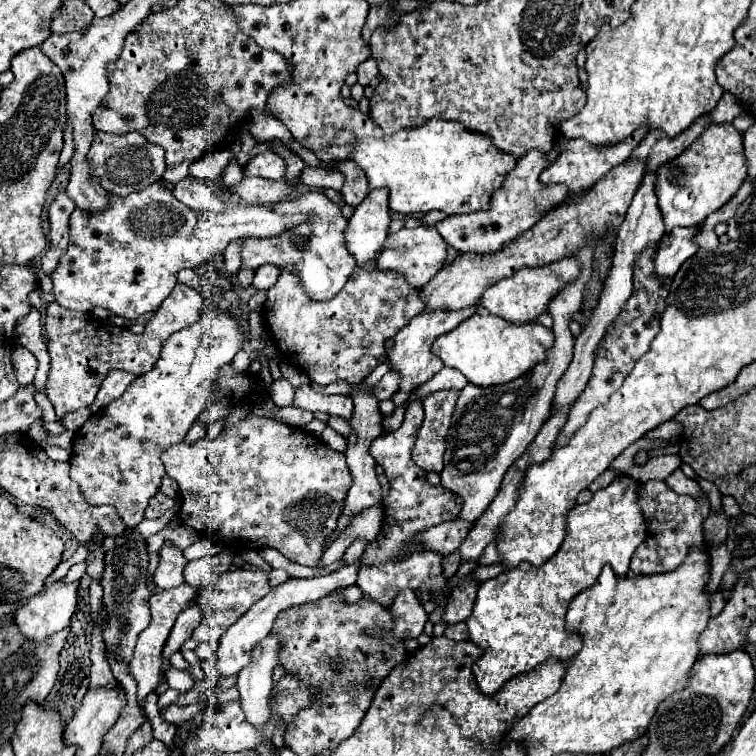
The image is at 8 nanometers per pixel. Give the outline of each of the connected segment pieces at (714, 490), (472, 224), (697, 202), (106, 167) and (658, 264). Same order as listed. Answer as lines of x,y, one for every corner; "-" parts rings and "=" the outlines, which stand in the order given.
697,478
696,481
700,487
702,487
704,493
707,495
710,501
711,509
714,511
719,511
722,507
722,496
717,486
713,482
706,479
=
532,149
532,153
526,153
516,167
506,175
504,185
492,193
490,207
480,209
472,215
452,215
436,225
438,233
446,239
448,245
452,245
458,251
478,251
478,253
496,253
506,243
514,241
528,229
532,229
544,213
548,213
554,205
566,199
568,189
564,185
540,185
540,173
548,167
546,155
=
710,125
700,137
696,149
686,149
676,159
660,167
656,181
658,207
662,211
666,233
674,227
696,227
710,213
718,211
738,191
746,179
746,161
742,151
742,135
732,125
=
98,133
98,137
92,141
86,159
90,163
92,179
98,179
106,191
120,197
126,197
134,191
148,187
152,181
162,179
166,169
164,149
160,149
158,145
150,145
140,133
126,133
126,135
=
674,229
668,237
662,237
662,241
656,249
656,255
654,255
654,269
660,277
674,277
676,271
680,269
680,265
696,253
696,245
692,241
694,233
696,233
696,229

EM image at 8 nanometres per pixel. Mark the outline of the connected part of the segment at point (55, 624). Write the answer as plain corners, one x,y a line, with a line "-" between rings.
78,581
76,583
52,583
42,595
32,597
16,613
16,625
26,641
44,643
54,633
70,625
70,617
76,609

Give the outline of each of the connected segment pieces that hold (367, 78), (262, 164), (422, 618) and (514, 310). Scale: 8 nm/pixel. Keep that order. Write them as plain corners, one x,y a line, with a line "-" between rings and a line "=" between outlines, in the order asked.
368,57
368,61
364,61
364,63
358,65
356,75
358,75
358,83
366,87
366,85
368,85
376,75
378,75
378,63
376,63
374,59
=
264,151
258,153
256,157
252,157
246,165
246,173
254,175
254,177
264,177
264,179
282,179
286,171
286,163
284,159
274,153
274,151
=
412,589
400,591
390,607
392,607
390,613
394,621
394,627
390,633
400,641
404,641
406,637
416,639
428,621
428,613
424,611
414,591
=
572,257
554,261
548,265
540,265
540,267
522,267
514,271
510,277
504,277
494,285
490,285
482,293
480,305
488,313
504,317
516,325
530,323
540,313
544,313
544,305
552,299
552,293
556,293
556,289
562,289
568,283
568,277
576,277
576,261
572,261

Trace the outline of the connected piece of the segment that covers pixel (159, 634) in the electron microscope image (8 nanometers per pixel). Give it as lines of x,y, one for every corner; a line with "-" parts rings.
180,585
176,589
166,589
166,591
158,591
156,595
150,597
150,611
152,611
152,621
148,625
148,629
144,629
138,637
138,643
136,643
136,649
134,649
134,659
132,663
128,665
132,677
136,679
138,683
138,703
144,707
146,703
146,697
150,693
154,693
158,689
158,685
162,685
166,679
164,679
164,673
162,673
162,649
166,645
166,639
174,627
174,621
176,621
176,615
188,607
188,603
194,599
194,591
196,589
190,589
190,585

